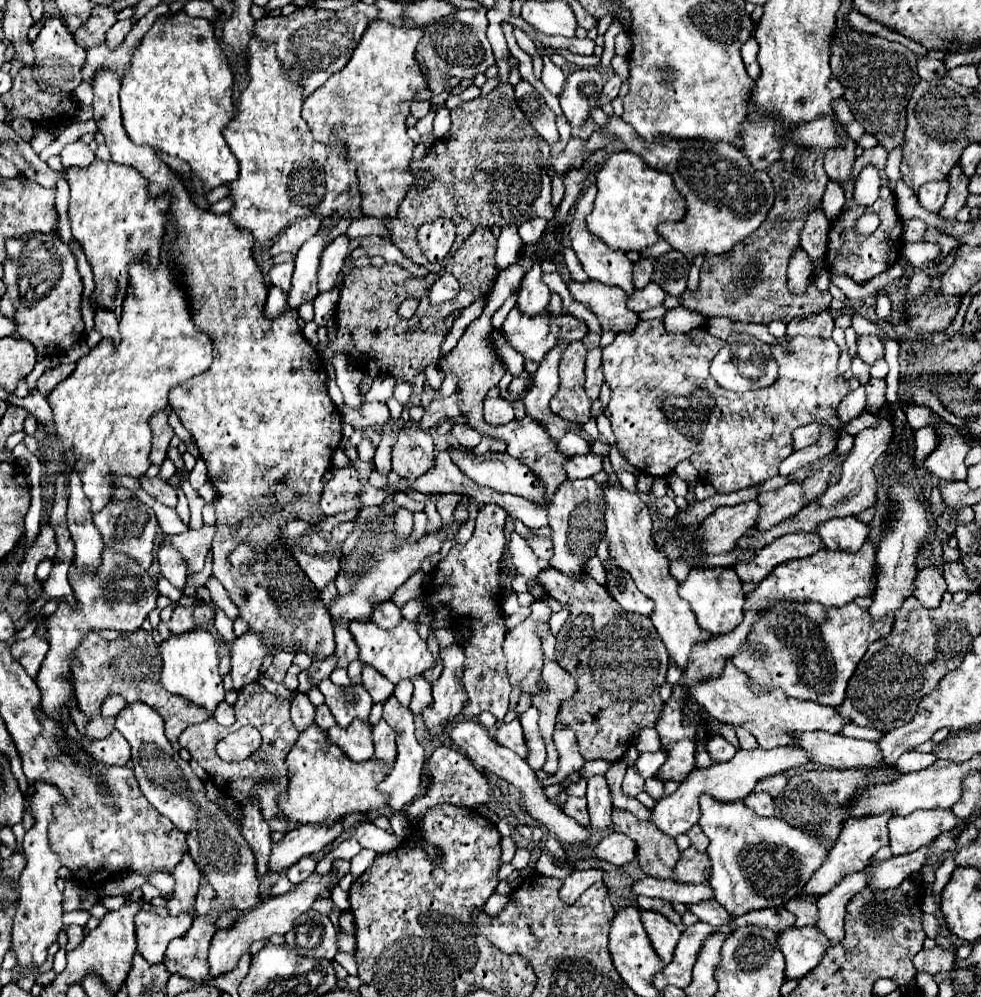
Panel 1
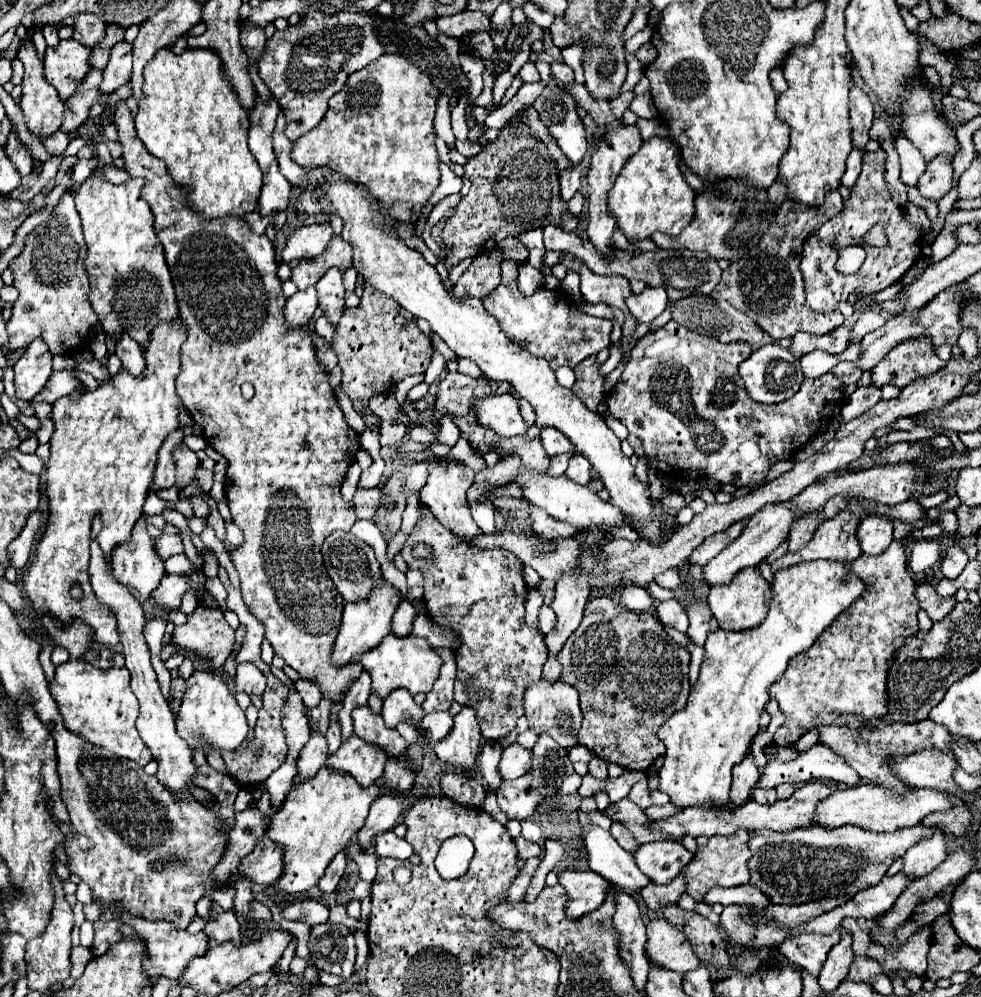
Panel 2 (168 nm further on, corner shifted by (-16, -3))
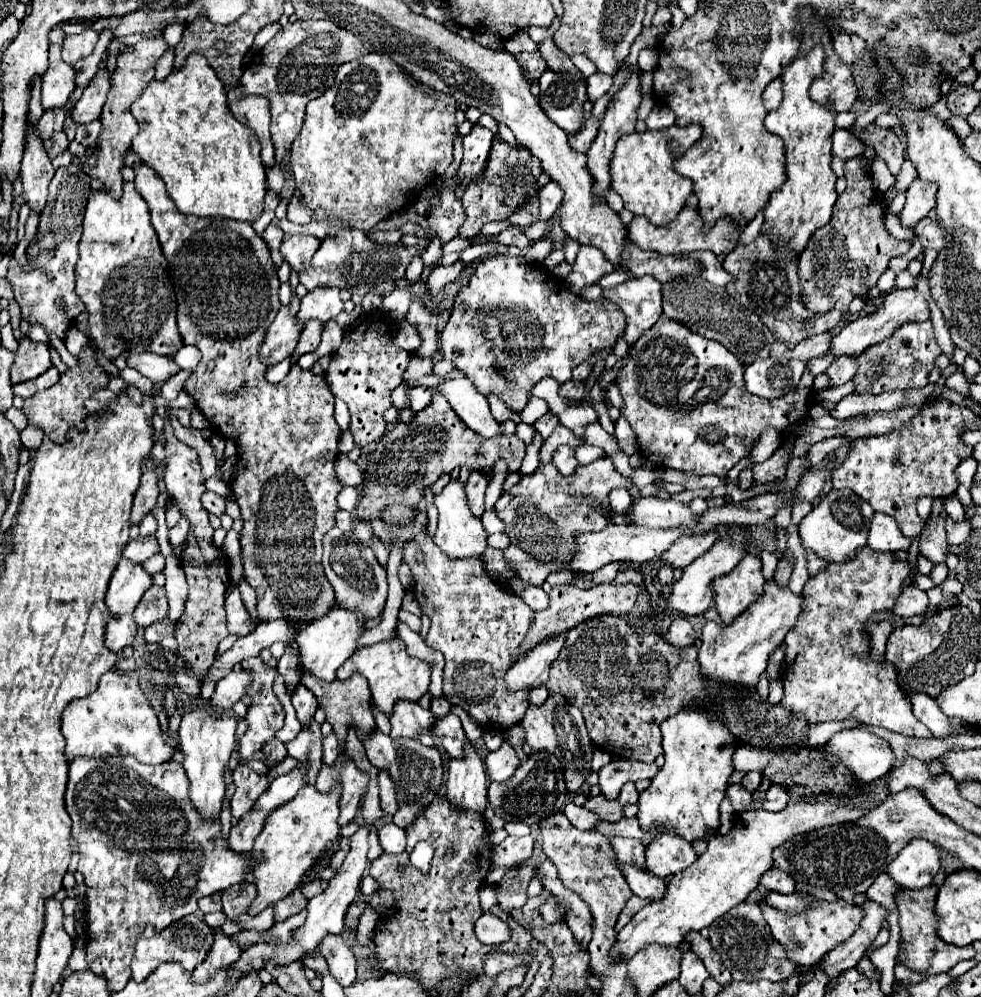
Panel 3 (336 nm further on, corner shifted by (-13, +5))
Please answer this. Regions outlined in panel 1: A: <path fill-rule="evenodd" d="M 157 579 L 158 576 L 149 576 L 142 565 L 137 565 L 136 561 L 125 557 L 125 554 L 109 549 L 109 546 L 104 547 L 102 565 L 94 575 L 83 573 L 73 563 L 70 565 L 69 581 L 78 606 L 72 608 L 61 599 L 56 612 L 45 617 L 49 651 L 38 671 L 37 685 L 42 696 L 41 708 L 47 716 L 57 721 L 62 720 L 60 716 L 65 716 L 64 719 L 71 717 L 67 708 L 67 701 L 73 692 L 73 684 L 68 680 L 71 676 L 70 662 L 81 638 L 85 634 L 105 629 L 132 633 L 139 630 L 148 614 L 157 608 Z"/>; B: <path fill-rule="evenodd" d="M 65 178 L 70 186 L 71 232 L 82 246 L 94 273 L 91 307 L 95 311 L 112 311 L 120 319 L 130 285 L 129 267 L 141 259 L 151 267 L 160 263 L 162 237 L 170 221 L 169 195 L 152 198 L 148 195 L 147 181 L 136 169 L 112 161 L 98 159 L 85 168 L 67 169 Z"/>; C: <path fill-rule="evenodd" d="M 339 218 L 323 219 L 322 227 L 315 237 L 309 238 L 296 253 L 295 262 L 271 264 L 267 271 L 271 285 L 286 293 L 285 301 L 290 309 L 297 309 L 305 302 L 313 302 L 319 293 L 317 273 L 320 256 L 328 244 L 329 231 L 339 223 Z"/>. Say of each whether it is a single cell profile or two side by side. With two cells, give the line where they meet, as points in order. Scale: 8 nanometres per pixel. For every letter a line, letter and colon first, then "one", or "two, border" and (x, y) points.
A: one
B: one
C: two, border (294, 263), (291, 278), (287, 293)

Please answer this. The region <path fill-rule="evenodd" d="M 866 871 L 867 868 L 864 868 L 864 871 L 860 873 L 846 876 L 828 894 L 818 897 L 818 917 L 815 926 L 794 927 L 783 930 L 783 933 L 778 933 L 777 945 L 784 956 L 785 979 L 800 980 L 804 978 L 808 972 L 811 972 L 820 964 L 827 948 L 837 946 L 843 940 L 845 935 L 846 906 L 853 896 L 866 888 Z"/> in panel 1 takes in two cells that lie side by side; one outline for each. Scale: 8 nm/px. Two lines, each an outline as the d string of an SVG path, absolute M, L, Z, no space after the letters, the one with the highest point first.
M866 871L842 879L828 894L817 899L818 917L815 926L827 939L827 946L837 946L845 935L846 906L853 896L865 889Z
M816 926L794 927L778 933L778 949L784 956L785 979L801 979L820 964L827 939Z

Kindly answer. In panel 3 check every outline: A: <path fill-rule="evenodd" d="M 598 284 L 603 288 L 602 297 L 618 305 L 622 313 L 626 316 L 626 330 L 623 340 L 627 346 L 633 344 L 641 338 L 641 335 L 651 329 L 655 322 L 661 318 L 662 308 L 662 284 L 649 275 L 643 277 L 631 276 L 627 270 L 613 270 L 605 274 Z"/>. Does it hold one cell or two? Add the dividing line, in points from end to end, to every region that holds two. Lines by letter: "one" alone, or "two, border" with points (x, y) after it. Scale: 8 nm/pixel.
A: two, border (632, 276), (614, 286), (603, 289)

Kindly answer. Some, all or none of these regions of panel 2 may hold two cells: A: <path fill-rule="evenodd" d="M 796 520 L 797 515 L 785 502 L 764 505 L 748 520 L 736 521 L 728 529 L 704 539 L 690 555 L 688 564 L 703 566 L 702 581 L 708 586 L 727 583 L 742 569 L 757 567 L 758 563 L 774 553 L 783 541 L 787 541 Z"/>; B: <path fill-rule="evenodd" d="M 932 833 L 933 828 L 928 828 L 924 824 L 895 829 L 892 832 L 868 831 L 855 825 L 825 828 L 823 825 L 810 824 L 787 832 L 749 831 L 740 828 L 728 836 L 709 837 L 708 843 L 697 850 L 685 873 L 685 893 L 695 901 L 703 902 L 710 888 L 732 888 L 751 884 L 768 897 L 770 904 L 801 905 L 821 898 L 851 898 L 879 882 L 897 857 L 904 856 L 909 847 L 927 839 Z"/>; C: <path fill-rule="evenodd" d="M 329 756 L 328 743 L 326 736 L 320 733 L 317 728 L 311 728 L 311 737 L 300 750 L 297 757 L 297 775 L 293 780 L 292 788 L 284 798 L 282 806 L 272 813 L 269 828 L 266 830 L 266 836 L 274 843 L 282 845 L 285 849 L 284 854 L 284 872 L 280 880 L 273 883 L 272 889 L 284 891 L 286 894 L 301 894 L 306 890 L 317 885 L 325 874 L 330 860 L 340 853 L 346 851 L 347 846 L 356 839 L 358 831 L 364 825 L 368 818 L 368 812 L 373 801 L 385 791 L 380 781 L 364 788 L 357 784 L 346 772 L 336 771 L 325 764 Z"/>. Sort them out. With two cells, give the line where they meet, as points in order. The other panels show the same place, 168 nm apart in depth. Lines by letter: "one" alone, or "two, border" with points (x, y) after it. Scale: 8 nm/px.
A: two, border (747, 520), (737, 537), (716, 556), (702, 565)
B: two, border (749, 831), (746, 843), (750, 849), (750, 855), (746, 861), (749, 883)
C: two, border (324, 763), (310, 778), (302, 779), (297, 775)

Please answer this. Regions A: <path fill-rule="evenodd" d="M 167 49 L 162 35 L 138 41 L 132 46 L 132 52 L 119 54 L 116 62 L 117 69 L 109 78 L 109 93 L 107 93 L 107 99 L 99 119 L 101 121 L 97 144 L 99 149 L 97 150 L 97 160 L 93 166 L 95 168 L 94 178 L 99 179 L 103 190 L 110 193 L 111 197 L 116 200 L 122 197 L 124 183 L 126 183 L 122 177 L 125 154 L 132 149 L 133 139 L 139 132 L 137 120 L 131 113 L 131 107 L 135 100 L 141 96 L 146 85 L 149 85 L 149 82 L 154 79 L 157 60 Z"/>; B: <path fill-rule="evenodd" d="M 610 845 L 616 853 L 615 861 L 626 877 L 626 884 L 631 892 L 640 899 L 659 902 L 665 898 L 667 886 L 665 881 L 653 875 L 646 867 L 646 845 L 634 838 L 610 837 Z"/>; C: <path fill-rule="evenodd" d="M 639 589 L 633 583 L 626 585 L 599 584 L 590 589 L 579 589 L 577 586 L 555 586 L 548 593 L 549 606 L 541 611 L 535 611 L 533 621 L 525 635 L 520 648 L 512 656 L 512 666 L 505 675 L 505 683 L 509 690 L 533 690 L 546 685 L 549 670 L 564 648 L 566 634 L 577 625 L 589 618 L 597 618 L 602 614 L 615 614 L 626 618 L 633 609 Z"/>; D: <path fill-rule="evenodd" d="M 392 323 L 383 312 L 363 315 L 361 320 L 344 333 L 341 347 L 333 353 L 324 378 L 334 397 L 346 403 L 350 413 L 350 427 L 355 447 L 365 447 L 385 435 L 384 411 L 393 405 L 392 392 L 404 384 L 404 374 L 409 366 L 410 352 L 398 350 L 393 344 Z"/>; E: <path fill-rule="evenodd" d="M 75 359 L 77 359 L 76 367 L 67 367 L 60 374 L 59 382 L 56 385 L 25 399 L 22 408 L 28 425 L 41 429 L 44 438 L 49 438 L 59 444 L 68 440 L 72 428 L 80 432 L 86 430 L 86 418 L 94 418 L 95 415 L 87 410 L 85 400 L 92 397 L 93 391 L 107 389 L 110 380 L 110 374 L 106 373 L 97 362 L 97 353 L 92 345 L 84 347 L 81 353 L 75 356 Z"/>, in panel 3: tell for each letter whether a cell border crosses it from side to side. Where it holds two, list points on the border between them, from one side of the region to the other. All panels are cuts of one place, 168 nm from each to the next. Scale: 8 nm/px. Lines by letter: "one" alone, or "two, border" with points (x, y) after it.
A: one
B: two, border (618, 863), (631, 863), (639, 865), (646, 870)
C: two, border (565, 634), (556, 633), (539, 641), (513, 663)
D: one
E: one

